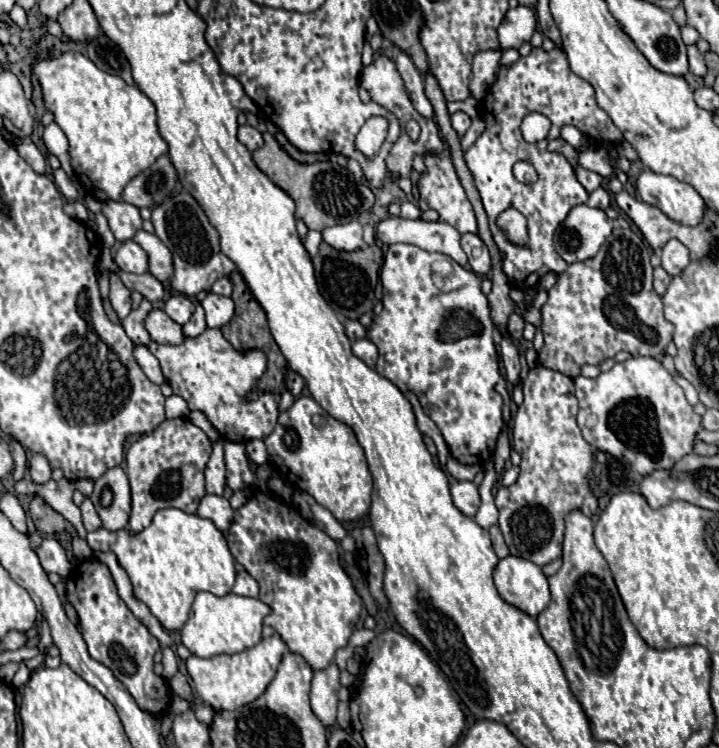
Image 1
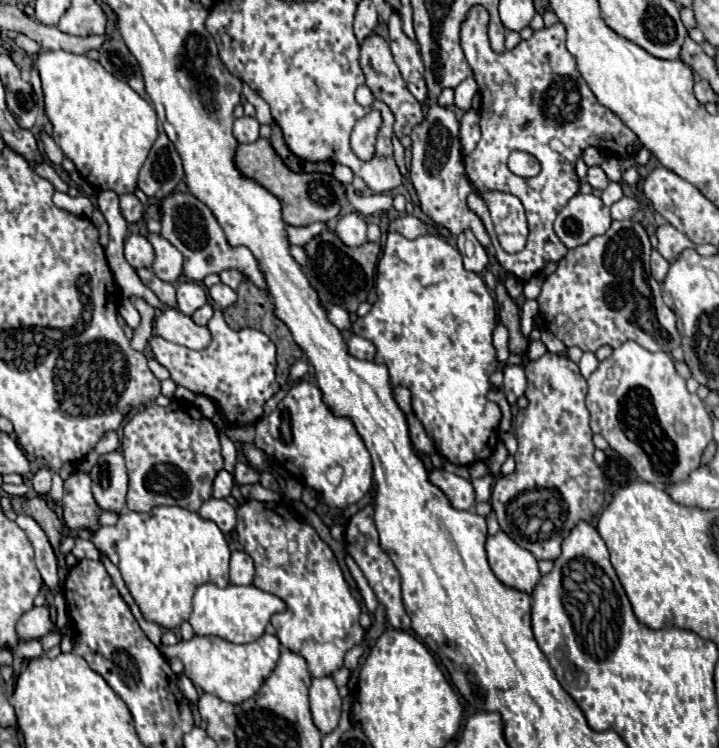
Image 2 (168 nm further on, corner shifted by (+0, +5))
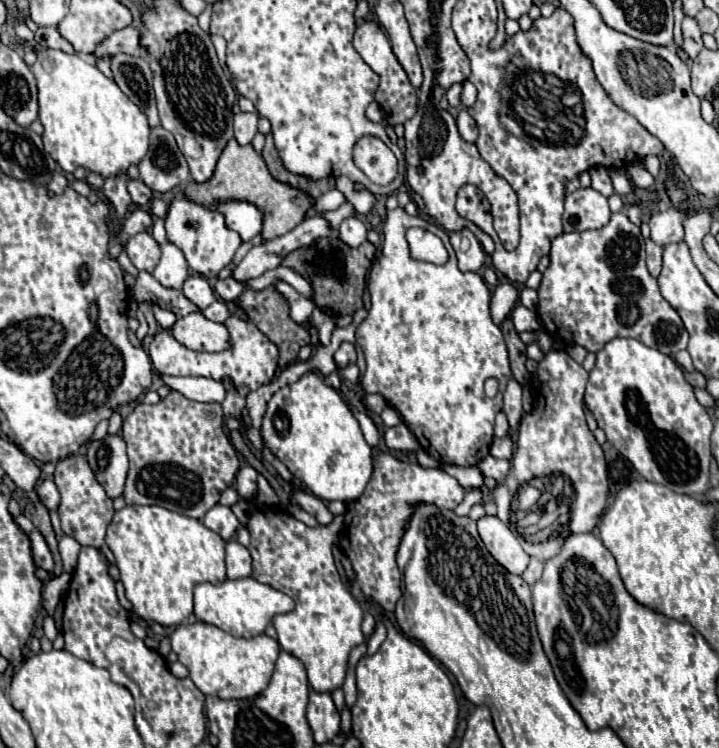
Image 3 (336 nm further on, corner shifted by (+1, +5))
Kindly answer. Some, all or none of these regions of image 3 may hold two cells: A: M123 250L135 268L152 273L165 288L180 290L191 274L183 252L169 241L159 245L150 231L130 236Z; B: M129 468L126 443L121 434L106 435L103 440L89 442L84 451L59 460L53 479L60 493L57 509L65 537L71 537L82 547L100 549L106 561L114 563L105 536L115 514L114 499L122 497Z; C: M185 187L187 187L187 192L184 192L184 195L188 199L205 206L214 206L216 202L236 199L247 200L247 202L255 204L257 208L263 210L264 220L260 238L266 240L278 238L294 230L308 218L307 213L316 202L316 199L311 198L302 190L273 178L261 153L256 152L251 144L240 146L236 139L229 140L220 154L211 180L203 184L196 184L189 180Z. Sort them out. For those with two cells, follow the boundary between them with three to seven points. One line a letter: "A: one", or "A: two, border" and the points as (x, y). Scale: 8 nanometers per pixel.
A: two, border (160, 245), (160, 257), (153, 268), (153, 272)
B: two, border (84, 450), (88, 466), (94, 474), (96, 481), (106, 495), (113, 499)
C: one

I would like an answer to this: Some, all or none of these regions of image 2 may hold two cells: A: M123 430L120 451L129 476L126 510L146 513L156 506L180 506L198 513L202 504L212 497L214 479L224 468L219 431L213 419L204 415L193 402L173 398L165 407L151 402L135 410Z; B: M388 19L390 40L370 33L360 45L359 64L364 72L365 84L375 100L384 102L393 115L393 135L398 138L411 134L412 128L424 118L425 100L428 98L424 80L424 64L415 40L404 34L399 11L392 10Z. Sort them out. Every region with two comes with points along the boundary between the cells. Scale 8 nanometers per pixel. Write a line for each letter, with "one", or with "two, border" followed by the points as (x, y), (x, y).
A: one
B: two, border (389, 42), (389, 50), (393, 61), (397, 65), (407, 89), (423, 104)

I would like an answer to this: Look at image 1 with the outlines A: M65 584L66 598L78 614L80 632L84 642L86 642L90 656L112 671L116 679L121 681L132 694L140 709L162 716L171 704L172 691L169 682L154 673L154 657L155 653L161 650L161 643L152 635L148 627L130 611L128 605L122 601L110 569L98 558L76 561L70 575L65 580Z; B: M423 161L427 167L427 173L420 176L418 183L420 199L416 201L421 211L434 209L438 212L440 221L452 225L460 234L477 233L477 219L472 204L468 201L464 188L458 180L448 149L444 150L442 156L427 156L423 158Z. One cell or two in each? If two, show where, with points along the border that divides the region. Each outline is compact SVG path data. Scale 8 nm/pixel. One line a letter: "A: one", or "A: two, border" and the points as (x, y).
A: one
B: one

